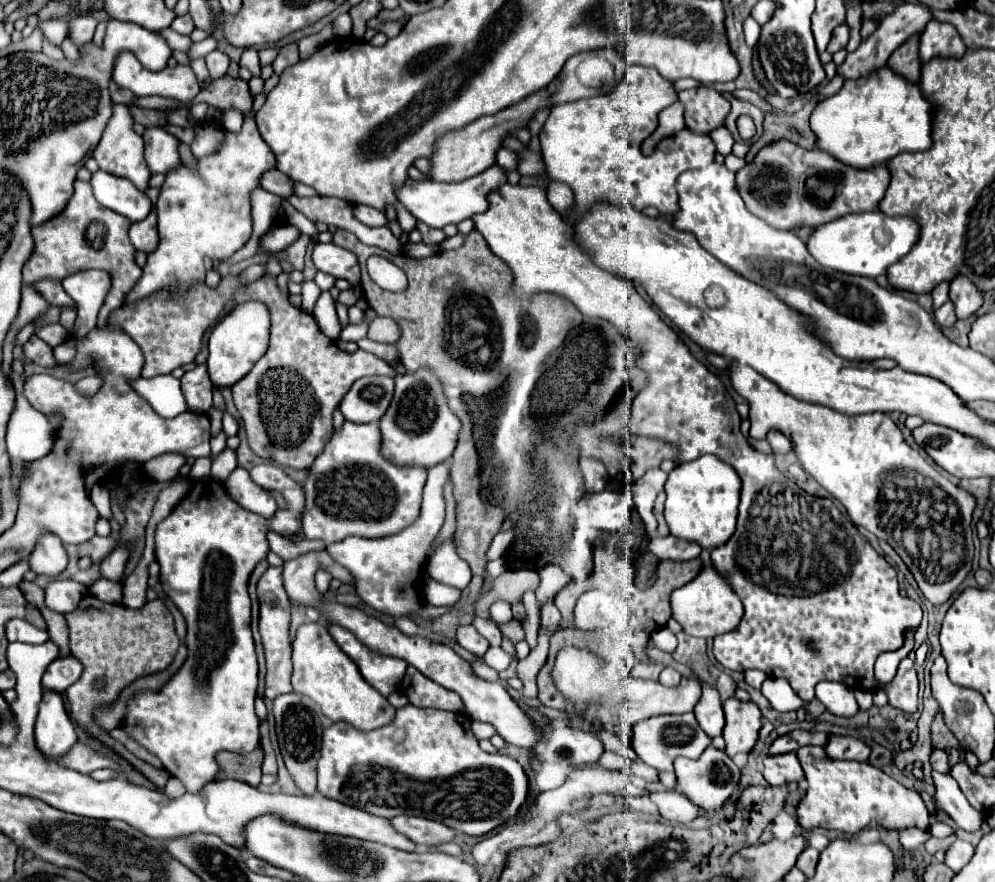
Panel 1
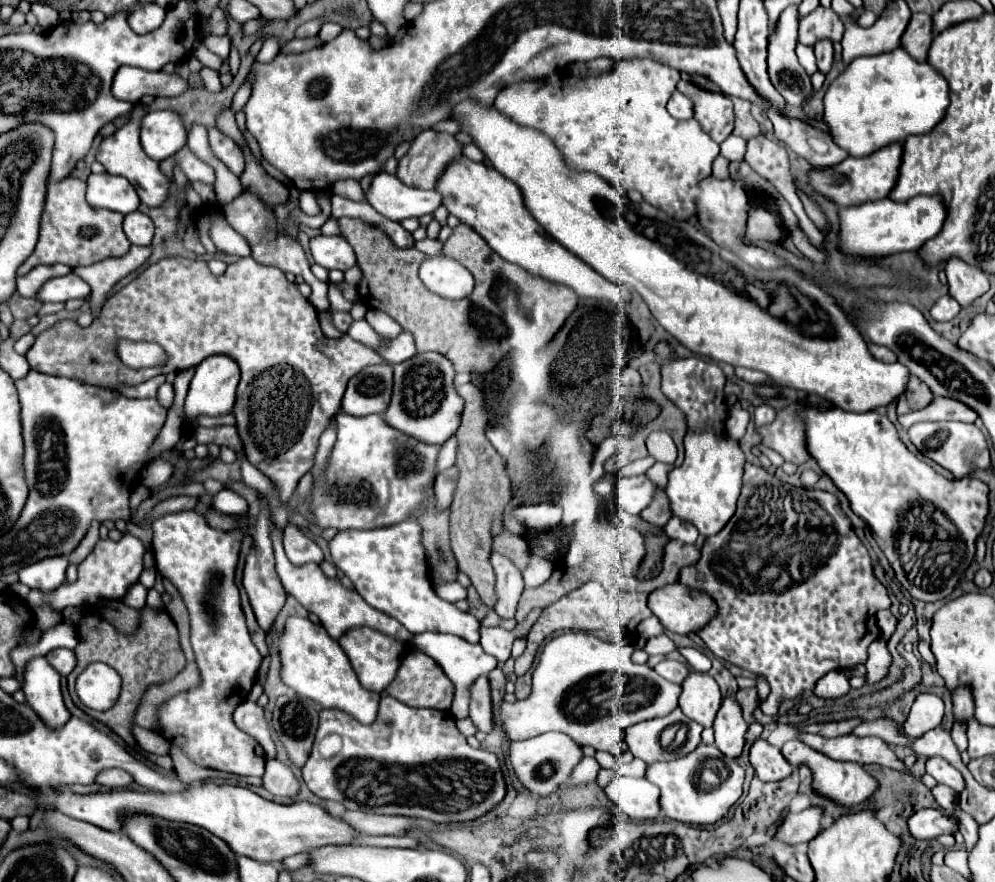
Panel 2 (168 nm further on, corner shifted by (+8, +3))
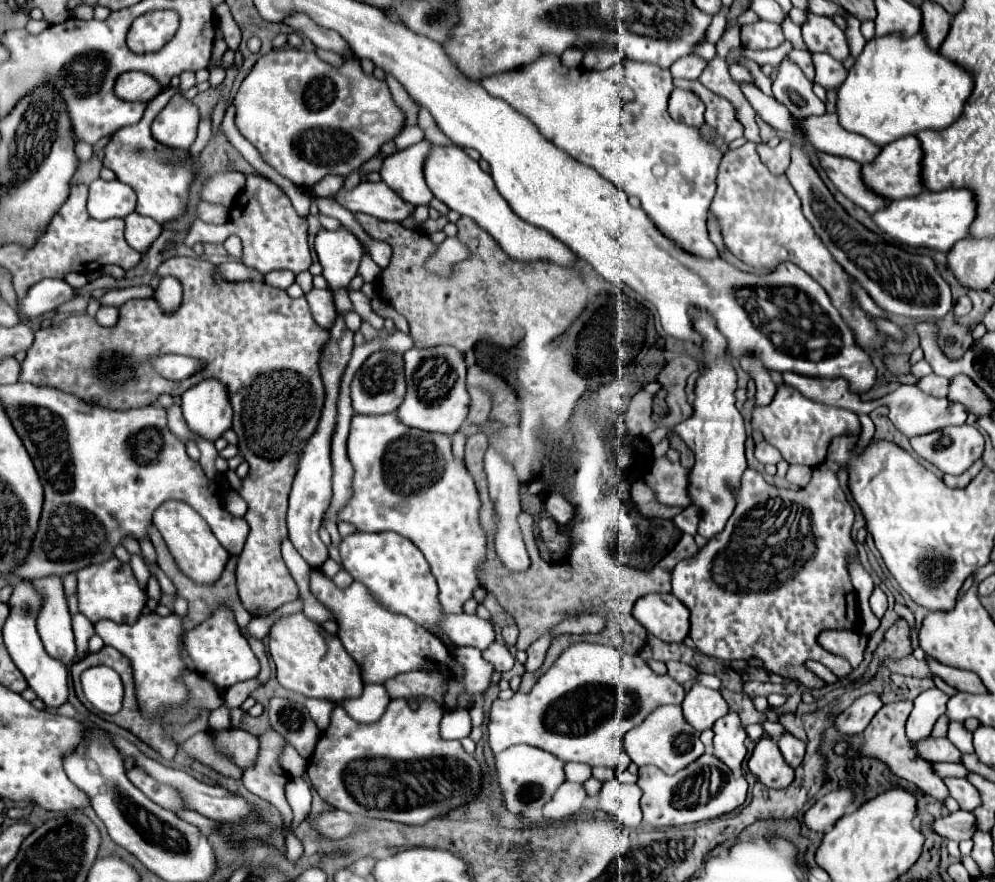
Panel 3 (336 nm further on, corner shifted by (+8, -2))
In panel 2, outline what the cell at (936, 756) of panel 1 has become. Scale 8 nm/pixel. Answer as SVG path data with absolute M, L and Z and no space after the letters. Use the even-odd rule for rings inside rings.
M937 756L927 758L927 774L931 774L937 782L951 786L955 792L963 790L963 776L943 758Z

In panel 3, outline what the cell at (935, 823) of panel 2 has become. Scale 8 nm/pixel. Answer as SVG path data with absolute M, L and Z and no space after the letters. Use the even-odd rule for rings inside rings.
M957 811L957 813L951 813L947 817L937 819L933 823L933 829L941 837L955 839L955 841L963 841L963 839L971 839L973 837L973 833L977 831L977 825L975 825L973 813Z

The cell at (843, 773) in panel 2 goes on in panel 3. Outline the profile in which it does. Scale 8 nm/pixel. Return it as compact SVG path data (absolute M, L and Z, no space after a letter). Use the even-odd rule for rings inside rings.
M783 733L779 737L779 749L785 757L785 761L791 765L791 767L799 767L799 763L803 761L803 755L805 755L805 741L797 739L795 735L791 733Z

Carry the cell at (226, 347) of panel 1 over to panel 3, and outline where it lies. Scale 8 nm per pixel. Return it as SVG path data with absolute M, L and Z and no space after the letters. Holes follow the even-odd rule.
M205 379L183 393L183 415L189 429L207 441L219 439L231 427L227 389L217 379Z

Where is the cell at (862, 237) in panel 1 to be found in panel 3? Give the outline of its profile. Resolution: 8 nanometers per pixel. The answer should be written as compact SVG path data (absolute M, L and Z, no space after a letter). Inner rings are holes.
M969 189L923 191L915 197L891 201L887 209L877 211L871 217L897 243L949 253L957 241L969 237L969 227L977 217L977 201Z

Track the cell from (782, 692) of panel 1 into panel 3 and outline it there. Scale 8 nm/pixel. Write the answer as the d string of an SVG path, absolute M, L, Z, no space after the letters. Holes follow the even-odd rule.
M729 711L725 717L717 719L713 725L713 733L713 755L719 757L729 769L739 773L741 763L747 755L747 733L739 721L739 715Z

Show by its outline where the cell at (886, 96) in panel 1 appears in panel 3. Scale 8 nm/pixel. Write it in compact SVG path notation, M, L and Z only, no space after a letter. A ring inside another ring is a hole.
M919 31L913 37L903 37L899 33L875 37L867 41L865 49L851 67L849 77L837 91L839 125L883 147L901 137L917 135L923 129L939 131L949 127L961 115L963 103L969 99L971 91L973 91L973 75L963 65L943 57L937 49L931 49L923 31Z

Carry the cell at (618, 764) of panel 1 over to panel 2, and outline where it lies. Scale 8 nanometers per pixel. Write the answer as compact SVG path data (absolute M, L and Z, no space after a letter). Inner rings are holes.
M583 758L575 766L569 784L587 784L587 782L593 782L597 778L599 770L601 770L601 766L599 766L599 762L595 758Z

